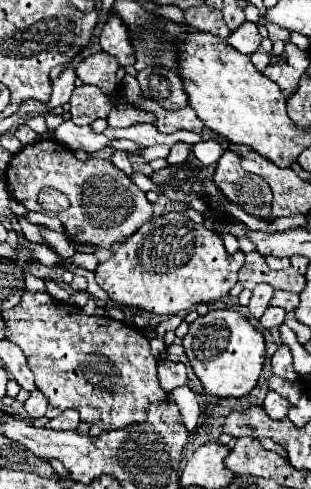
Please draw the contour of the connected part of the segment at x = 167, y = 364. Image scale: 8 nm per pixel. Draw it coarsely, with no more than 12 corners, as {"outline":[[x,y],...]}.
{"outline":[[167,358],[159,362],[159,380],[165,392],[187,382],[185,364]]}

